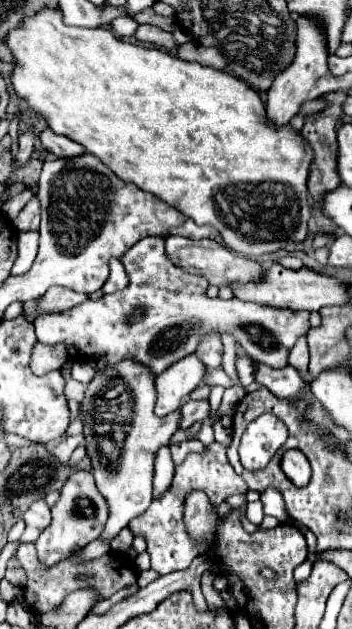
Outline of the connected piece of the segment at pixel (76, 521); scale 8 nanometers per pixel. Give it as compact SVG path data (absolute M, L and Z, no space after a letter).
M74 470L62 488L58 504L52 508L50 526L36 540L36 552L38 552L40 564L46 568L52 568L58 562L66 560L68 556L72 556L74 552L78 552L80 548L84 548L88 542L96 540L104 530L106 518L108 518L108 506L102 494L96 490L92 472Z

